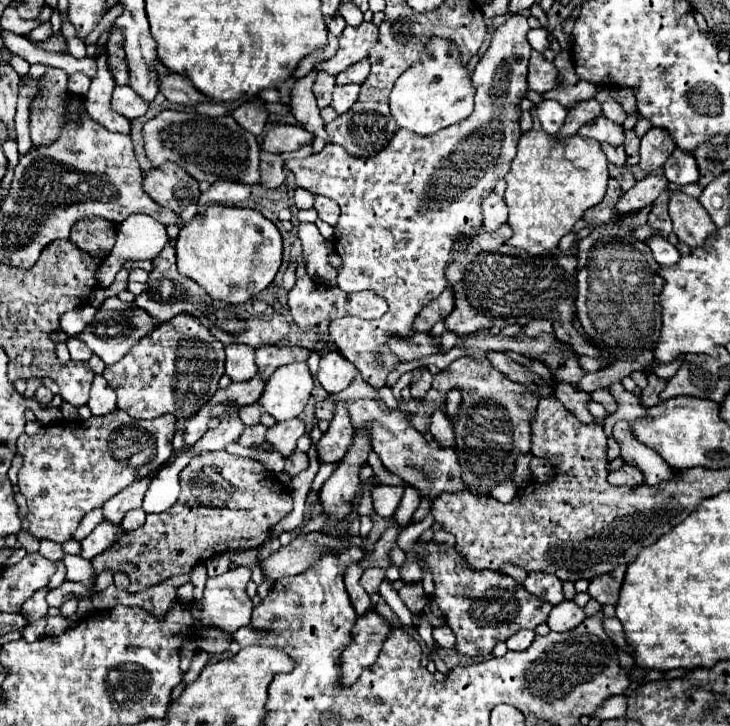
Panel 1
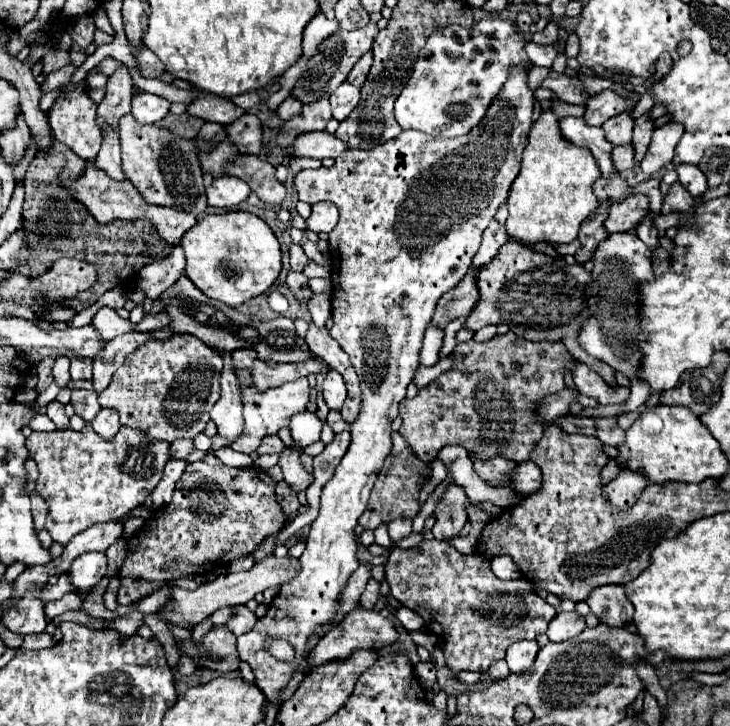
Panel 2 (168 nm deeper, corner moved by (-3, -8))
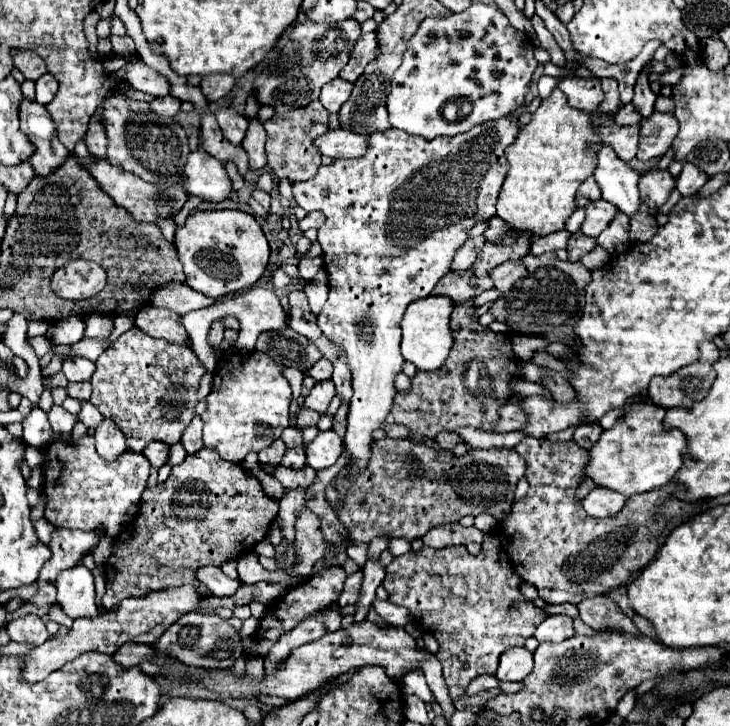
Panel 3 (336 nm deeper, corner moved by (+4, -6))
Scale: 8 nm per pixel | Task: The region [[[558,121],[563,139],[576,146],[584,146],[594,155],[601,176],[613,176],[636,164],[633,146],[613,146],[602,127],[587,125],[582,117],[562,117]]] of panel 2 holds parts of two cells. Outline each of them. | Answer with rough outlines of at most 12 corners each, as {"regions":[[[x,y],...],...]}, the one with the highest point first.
{"regions":[[[582,117],[558,121],[563,139],[594,155],[601,176],[618,173],[602,127]],[[632,145],[614,146],[610,153],[618,173],[636,164]]]}

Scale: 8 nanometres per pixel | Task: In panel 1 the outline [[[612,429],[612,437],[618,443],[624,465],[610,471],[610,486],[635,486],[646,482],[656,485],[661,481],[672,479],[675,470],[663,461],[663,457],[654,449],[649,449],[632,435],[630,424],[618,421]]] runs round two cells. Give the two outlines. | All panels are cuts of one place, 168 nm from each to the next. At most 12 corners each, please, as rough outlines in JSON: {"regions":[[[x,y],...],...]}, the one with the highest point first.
{"regions":[[[618,421],[612,437],[625,464],[638,466],[645,482],[672,479],[675,470]],[[635,465],[610,471],[610,486],[635,486],[645,482]]]}

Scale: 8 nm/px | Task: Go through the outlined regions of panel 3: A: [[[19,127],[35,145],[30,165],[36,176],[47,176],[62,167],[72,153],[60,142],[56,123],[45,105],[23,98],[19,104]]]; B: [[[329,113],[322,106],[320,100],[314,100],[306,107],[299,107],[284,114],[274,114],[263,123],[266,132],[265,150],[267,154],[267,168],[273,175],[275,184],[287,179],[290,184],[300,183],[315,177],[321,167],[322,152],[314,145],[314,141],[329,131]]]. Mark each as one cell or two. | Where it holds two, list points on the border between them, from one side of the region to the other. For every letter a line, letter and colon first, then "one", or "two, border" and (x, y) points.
A: one
B: one

